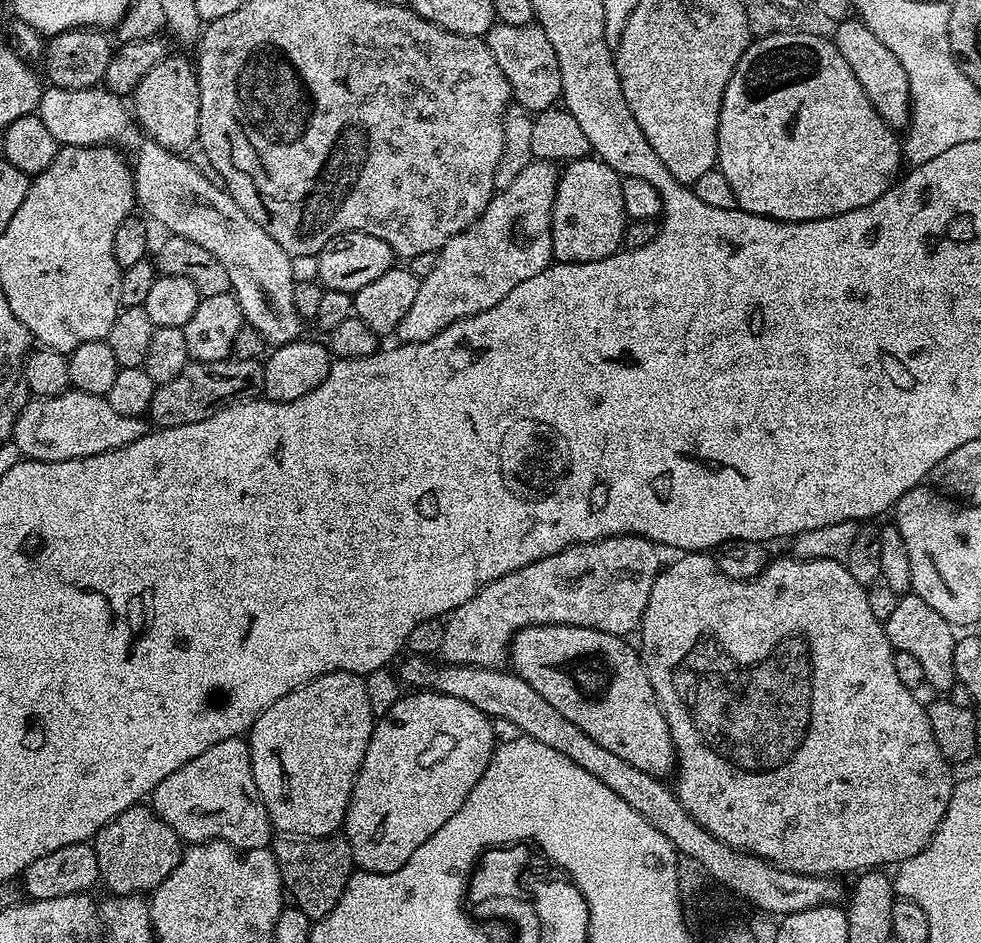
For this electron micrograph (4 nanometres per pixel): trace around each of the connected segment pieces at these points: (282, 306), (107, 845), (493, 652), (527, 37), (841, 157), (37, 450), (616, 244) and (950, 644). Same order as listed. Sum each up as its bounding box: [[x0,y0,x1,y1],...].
[[36,85,304,346],[94,803,182,896],[439,536,662,668],[486,22,562,114],[716,32,902,220],[11,390,149,462],[552,158,626,264],[883,594,958,694]]

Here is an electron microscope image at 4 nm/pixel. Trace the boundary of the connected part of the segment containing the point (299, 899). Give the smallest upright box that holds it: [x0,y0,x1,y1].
[270,834,354,922]

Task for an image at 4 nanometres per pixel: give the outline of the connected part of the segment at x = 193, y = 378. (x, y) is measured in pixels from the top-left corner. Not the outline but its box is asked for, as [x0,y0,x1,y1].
[146,360,264,428]

